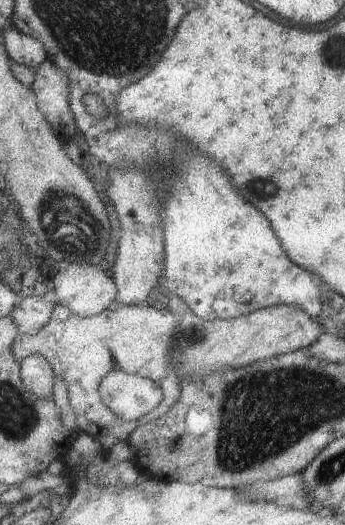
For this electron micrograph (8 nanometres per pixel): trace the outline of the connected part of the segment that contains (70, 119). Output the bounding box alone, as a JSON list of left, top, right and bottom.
[31,60,81,143]

